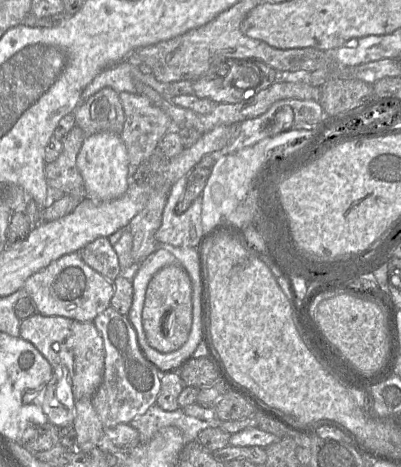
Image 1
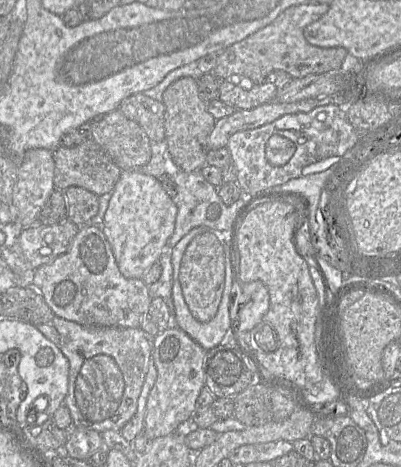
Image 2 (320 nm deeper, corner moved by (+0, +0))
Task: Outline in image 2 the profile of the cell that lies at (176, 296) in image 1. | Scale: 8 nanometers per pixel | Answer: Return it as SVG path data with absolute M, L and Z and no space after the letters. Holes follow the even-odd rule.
M206 226L193 228L187 235L197 235L192 239L182 258L179 281L182 294L192 316L201 323L212 320L216 315L224 287L231 287L231 254L233 248L232 234L229 231L219 231Z

